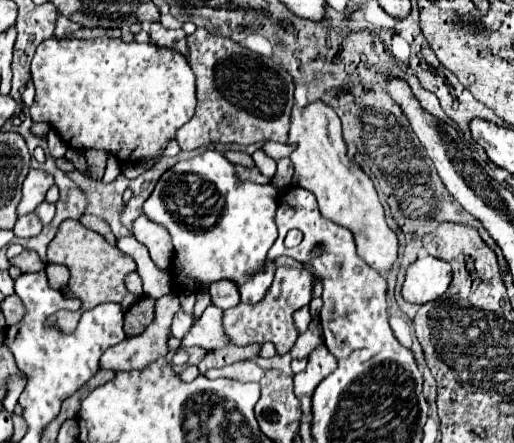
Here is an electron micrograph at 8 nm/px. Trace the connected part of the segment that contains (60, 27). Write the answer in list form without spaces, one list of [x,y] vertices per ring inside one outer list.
[[[60,16],[60,18],[58,18],[58,22],[56,22],[56,32],[54,32],[54,36],[56,36],[56,38],[66,38],[68,34],[78,32],[80,28],[82,28],[80,24],[76,24],[76,22],[72,22],[72,20],[68,20],[68,18]]]

